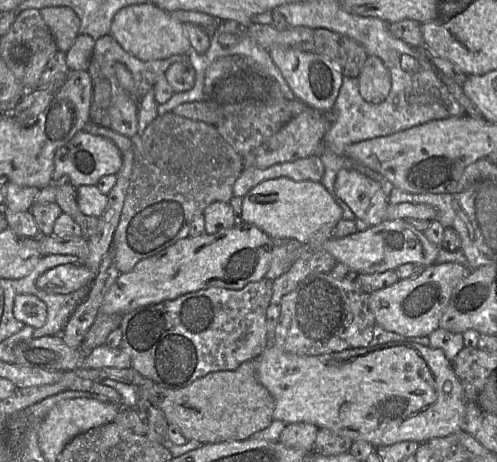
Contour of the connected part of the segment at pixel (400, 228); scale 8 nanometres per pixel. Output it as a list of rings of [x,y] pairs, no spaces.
[[[404,219],[384,220],[364,231],[357,231],[343,238],[332,237],[323,243],[322,248],[337,262],[347,265],[358,274],[382,273],[395,270],[406,263],[429,266],[435,263],[441,249]]]

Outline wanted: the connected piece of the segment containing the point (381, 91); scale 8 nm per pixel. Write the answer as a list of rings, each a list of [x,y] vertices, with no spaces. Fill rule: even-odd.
[[[369,55],[358,75],[359,92],[368,102],[380,103],[390,92],[390,73],[382,60]]]

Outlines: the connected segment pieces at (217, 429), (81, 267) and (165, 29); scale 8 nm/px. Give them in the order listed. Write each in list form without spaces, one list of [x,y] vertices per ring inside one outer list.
[[[255,360],[245,361],[235,370],[208,373],[182,388],[168,388],[145,381],[138,386],[138,398],[148,400],[162,410],[168,424],[176,425],[188,441],[196,440],[202,444],[249,439],[254,433],[270,426],[275,408],[274,398],[257,378]]]
[[[82,262],[62,264],[41,274],[36,280],[36,286],[48,293],[69,294],[88,288],[95,277]]]
[[[152,3],[135,4],[120,9],[112,20],[110,34],[125,51],[143,61],[189,53],[192,49],[184,24]]]

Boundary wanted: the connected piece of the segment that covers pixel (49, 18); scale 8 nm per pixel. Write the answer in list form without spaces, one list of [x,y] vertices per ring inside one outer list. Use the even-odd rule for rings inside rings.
[[[67,6],[45,7],[40,14],[48,26],[58,50],[66,53],[79,34],[80,19]]]

